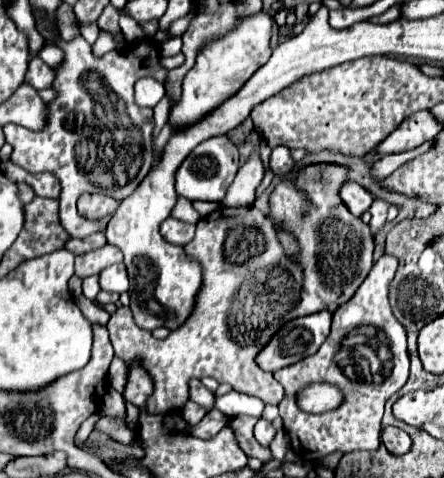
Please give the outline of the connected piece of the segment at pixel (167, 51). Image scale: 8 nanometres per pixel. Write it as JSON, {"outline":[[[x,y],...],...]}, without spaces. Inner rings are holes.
{"outline":[[[181,37],[172,38],[159,45],[159,53],[162,57],[171,57],[181,52],[182,48]]]}

